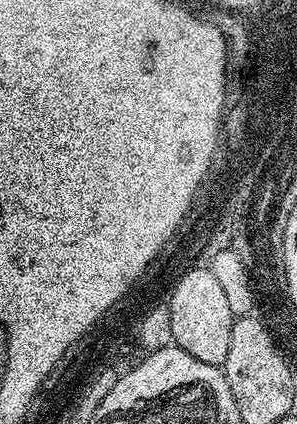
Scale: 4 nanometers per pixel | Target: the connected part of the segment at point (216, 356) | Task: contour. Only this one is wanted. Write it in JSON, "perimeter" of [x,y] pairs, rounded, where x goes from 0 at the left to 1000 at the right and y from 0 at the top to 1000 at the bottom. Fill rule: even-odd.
{"perimeter":[[[677,625],[653,642],[630,642],[599,663],[572,700],[572,776],[579,807],[640,842],[694,851],[694,861],[751,868],[761,833],[774,833],[774,785],[788,745],[747,684],[744,667],[697,627]]]}

